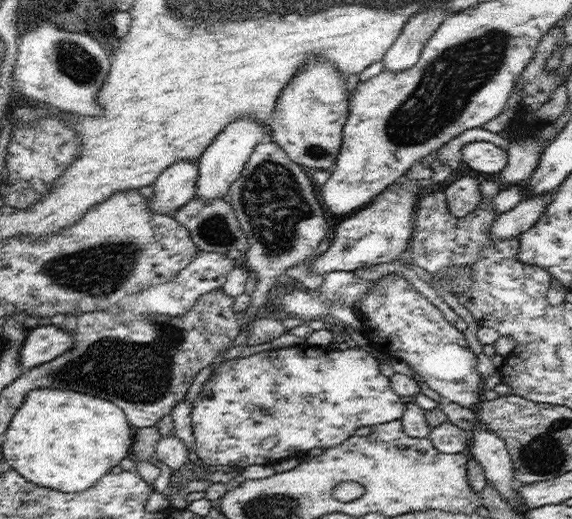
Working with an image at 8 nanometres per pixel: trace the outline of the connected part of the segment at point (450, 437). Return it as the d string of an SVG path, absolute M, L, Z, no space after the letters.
M449 421L436 425L428 436L435 449L447 454L468 452L472 442L471 433Z

